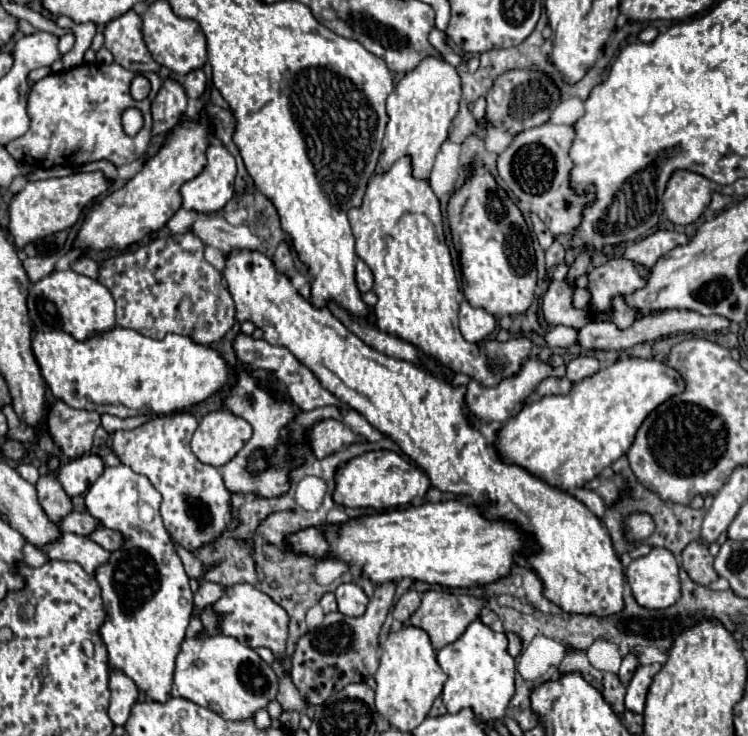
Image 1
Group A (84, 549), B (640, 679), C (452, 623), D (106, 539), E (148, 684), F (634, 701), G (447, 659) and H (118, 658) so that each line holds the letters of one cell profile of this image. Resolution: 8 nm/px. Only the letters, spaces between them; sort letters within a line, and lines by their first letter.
A
B F
C
D
E H
G

